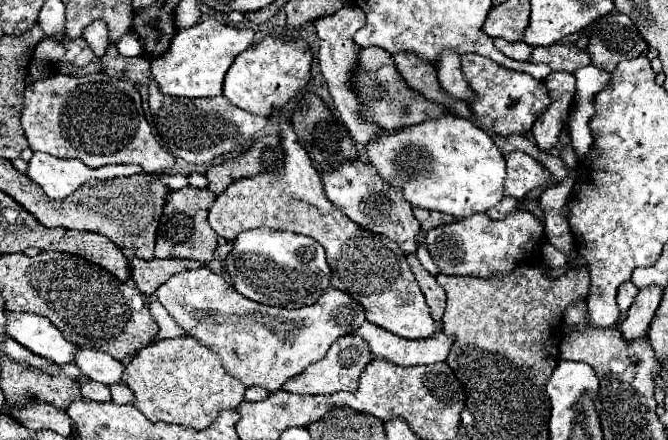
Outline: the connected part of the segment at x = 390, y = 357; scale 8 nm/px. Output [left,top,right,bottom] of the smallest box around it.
[354,321,454,367]

